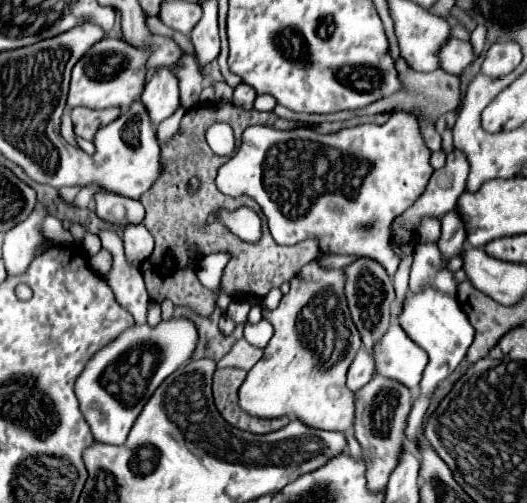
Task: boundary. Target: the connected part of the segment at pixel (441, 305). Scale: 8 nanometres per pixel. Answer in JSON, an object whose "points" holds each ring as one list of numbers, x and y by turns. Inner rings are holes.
{"points":[[422,286,418,292,408,294,404,304,402,304,402,310,396,316,396,320,402,326,402,330,408,334,408,338,412,342,416,342,428,354,428,364,426,364,426,370,424,370,424,378,420,382,422,394,416,400,416,404,409,414,408,428,406,428,408,440,416,446,418,438,422,438,430,396,436,390,436,386,448,374,452,374,460,366,460,362,466,358,466,350,474,340,474,328,472,328,472,324,468,324,468,318,464,316,464,310,456,302,456,298,448,296,446,292,436,290,434,286]]}

